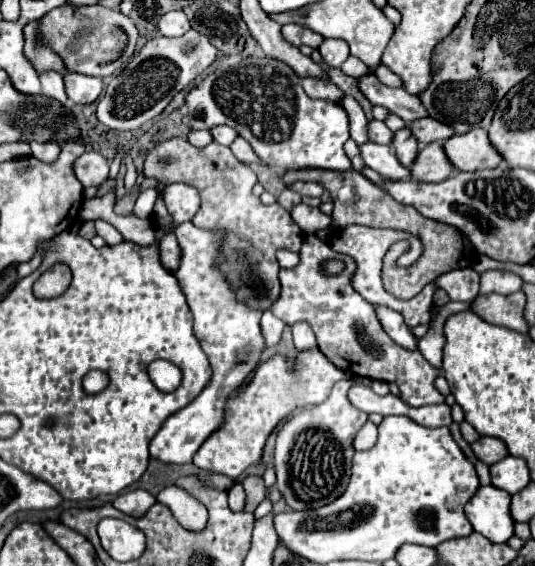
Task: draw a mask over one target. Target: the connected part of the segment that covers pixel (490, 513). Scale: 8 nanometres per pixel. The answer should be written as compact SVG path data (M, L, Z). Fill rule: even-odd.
M482 486L466 504L466 516L472 528L494 544L506 544L514 536L510 498L508 492L496 486Z

